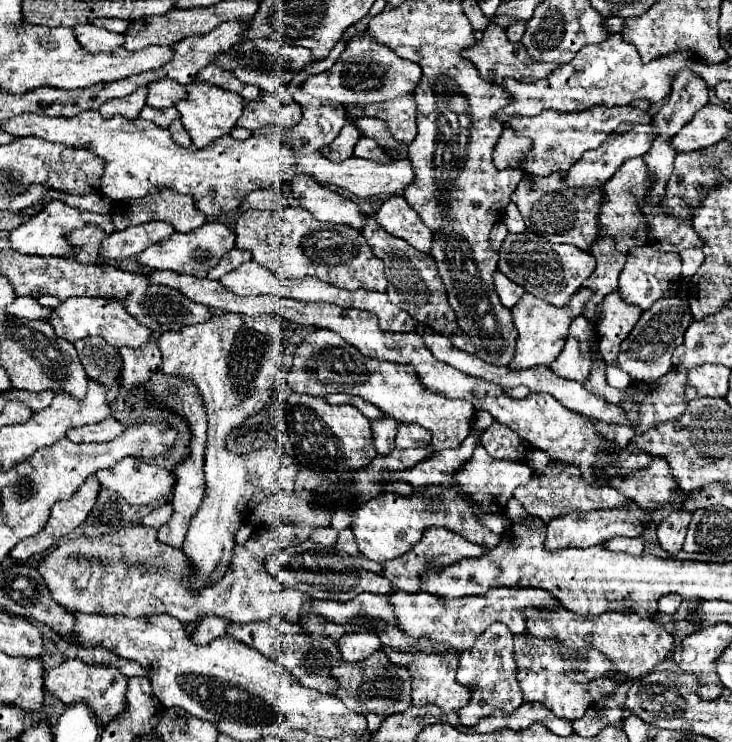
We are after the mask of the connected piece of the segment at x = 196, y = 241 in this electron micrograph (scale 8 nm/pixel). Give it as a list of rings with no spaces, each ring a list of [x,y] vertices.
[[[208,222],[194,232],[188,232],[188,234],[176,232],[168,240],[162,240],[154,246],[148,246],[142,254],[136,256],[136,262],[150,268],[150,270],[172,270],[178,274],[190,274],[194,278],[206,278],[208,270],[218,266],[222,254],[226,254],[234,248],[234,240],[236,240],[234,232],[228,230],[224,224]]]

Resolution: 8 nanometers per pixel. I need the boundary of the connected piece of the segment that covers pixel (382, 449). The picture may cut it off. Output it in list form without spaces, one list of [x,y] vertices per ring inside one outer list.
[[[388,416],[372,422],[372,438],[374,438],[374,448],[378,454],[382,454],[382,456],[390,454],[390,450],[394,448],[396,428],[398,428],[398,422]]]

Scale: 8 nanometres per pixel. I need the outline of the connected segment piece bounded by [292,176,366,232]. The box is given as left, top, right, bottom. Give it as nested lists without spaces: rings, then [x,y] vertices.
[[[296,176],[292,180],[292,196],[318,220],[354,226],[354,230],[360,232],[362,226],[366,224],[366,214],[362,214],[352,200],[340,196],[338,192],[328,190],[326,186],[310,180],[308,176]]]

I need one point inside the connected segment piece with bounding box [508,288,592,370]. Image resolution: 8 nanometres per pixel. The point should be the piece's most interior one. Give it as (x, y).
(542, 328)

